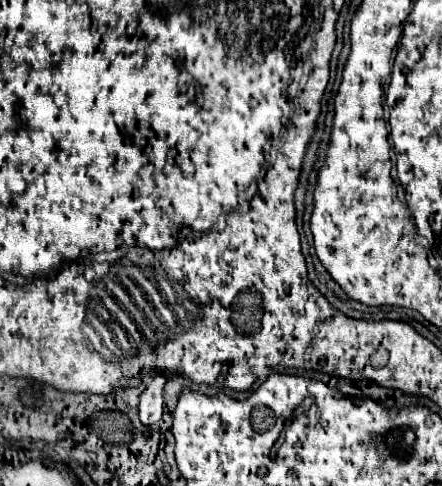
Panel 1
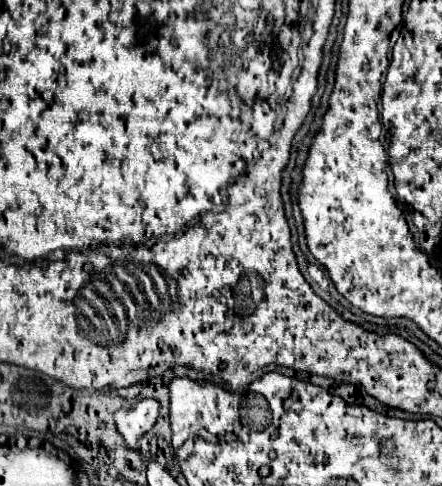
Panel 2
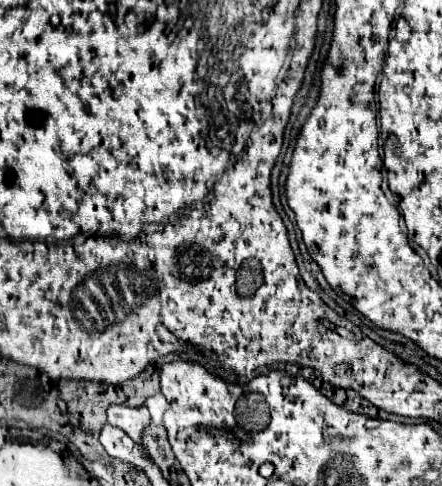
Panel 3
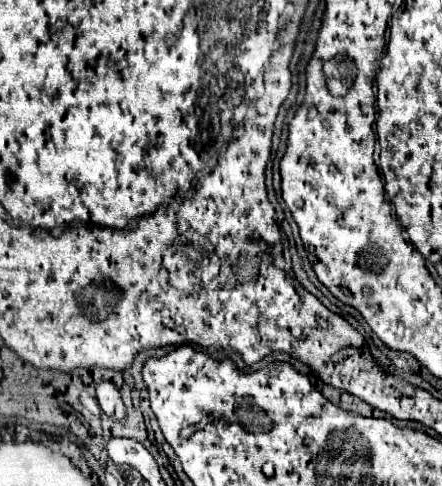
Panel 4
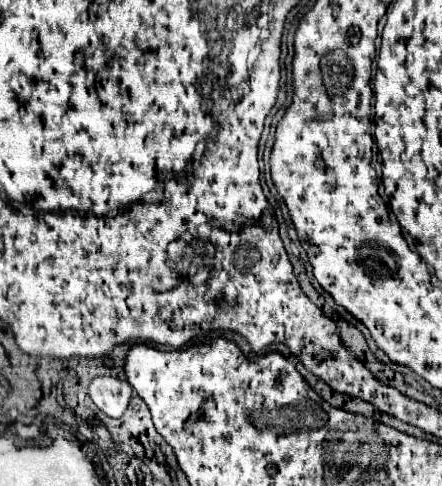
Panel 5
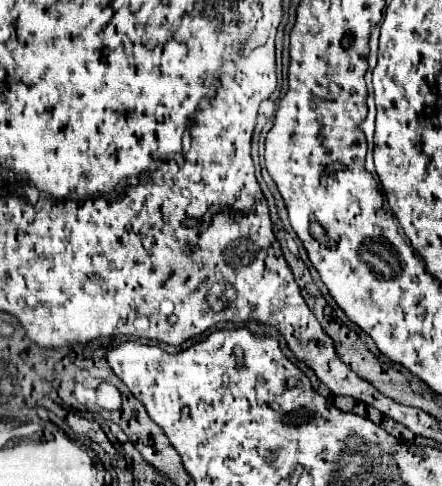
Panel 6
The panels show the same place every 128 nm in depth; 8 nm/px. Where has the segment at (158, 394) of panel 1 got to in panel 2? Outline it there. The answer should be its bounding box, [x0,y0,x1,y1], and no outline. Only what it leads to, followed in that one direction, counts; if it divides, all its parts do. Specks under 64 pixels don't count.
[114,398,158,452]

